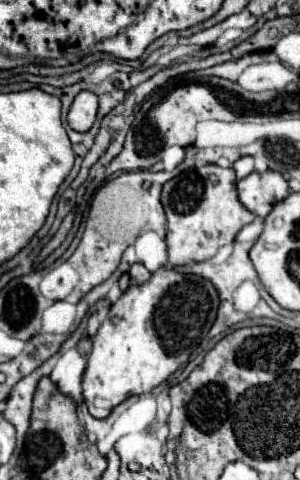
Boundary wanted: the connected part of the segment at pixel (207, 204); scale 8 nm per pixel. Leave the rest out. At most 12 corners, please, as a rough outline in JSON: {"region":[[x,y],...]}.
{"region":[[185,170],[161,190],[169,264],[205,262],[255,216],[235,172]]}

